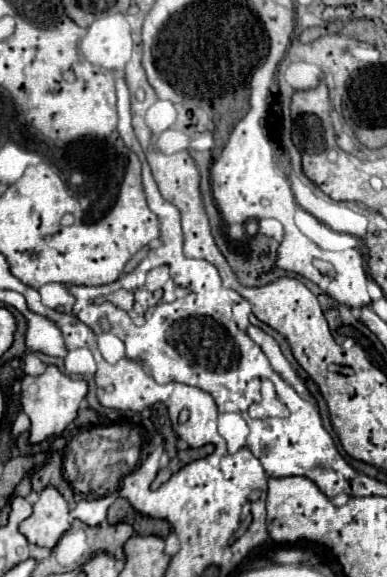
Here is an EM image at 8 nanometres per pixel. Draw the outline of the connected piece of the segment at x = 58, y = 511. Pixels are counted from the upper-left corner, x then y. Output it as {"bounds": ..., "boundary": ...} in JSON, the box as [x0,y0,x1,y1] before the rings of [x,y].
{"bounds":[19,488,71,548],"boundary":[[[45,488],[33,506],[31,518],[19,526],[19,532],[23,532],[29,544],[55,548],[67,528],[71,528],[67,502],[57,492],[57,488]]]}

